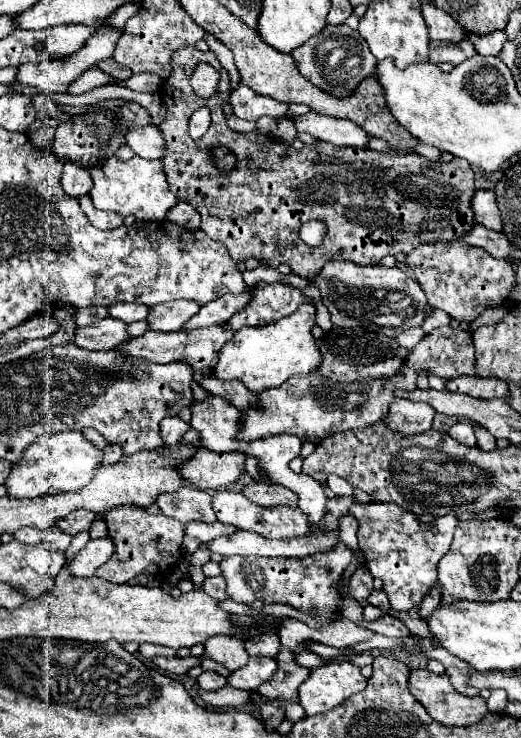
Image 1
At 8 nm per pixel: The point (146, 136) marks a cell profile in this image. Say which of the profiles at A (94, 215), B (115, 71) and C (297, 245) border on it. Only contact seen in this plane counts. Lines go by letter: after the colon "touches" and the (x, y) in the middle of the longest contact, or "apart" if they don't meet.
A: apart
B: apart
C: touches (163, 141)

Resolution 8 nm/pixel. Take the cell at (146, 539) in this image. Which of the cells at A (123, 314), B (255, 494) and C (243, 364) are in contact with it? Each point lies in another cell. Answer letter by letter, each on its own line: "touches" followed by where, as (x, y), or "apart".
A: apart
B: apart
C: apart

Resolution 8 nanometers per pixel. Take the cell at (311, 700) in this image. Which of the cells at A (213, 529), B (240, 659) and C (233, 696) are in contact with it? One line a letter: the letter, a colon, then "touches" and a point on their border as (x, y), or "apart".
A: apart
B: apart
C: apart

